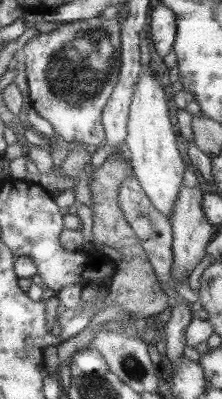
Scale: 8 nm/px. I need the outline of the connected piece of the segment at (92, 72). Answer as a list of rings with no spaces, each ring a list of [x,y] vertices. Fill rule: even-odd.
[[[120,18],[92,19],[62,24],[49,33],[31,38],[20,52],[26,64],[31,107],[52,124],[66,143],[76,140],[90,149],[107,143],[102,114],[111,100],[122,63],[122,27]]]

